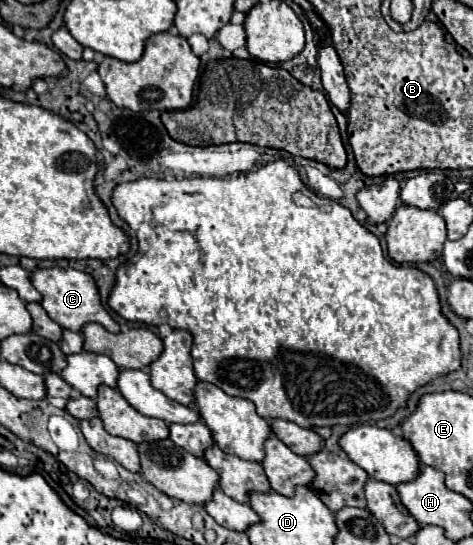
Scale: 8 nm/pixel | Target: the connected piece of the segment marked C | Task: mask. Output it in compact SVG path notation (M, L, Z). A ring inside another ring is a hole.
M48 268L48 270L36 270L32 272L32 284L36 286L36 290L42 294L42 308L48 312L48 316L58 322L62 328L72 330L72 332L80 332L80 328L84 328L84 324L88 322L98 322L102 324L106 330L110 332L120 332L118 322L110 316L110 312L102 306L100 300L100 290L96 280L80 270L74 268Z

